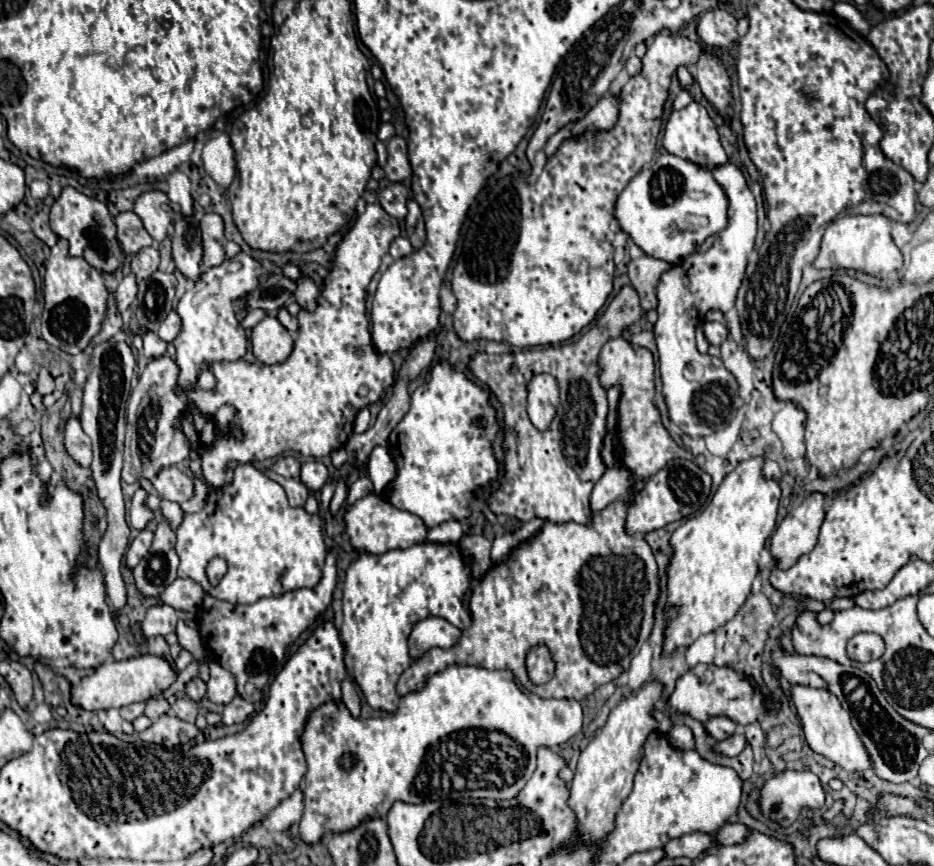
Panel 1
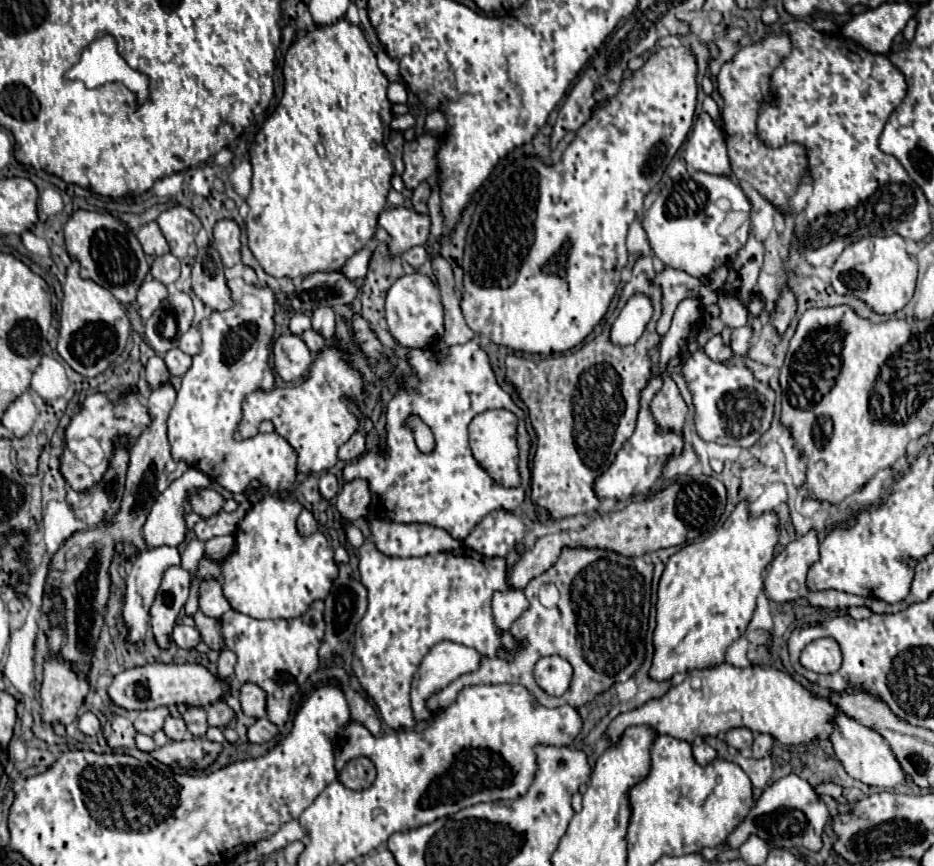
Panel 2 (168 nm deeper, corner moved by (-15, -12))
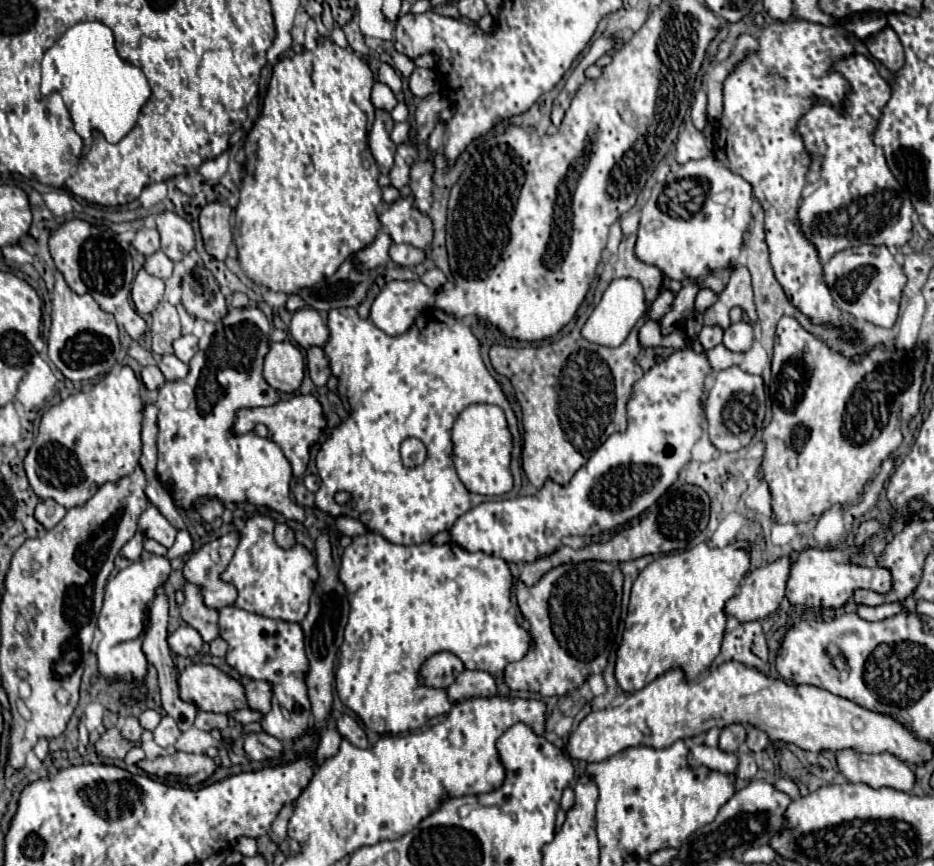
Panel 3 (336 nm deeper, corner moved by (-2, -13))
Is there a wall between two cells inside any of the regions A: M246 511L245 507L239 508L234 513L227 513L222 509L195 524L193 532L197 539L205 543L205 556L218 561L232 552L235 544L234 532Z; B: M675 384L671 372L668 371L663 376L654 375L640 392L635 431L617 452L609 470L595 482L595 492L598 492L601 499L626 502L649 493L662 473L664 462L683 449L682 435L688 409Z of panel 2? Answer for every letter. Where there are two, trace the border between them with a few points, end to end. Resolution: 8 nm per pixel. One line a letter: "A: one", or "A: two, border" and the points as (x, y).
A: two, border (233, 535), (217, 535), (211, 537), (205, 543)
B: two, border (661, 376), (661, 386), (649, 402), (650, 414), (661, 430), (670, 430), (681, 435)

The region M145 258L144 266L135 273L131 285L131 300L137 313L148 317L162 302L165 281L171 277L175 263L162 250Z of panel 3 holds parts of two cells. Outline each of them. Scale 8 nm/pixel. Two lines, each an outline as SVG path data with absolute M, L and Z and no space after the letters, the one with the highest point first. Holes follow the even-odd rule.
M158 250L150 255L150 257L145 258L144 266L146 272L150 273L150 275L160 277L165 281L171 277L170 275L173 273L175 263L164 254L164 251Z
M145 266L139 270L131 285L132 306L140 316L148 317L162 302L165 280L150 275Z

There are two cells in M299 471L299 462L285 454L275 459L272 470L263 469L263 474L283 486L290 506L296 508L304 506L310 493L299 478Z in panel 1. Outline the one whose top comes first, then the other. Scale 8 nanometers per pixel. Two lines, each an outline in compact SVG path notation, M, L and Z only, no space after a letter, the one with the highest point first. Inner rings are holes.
M284 454L284 456L275 459L272 471L283 478L292 479L299 477L300 464L294 457Z
M263 469L263 474L267 474L271 480L275 480L278 484L283 486L290 506L296 508L304 506L307 498L309 498L310 491L302 484L299 477L292 479L283 478L270 469Z

